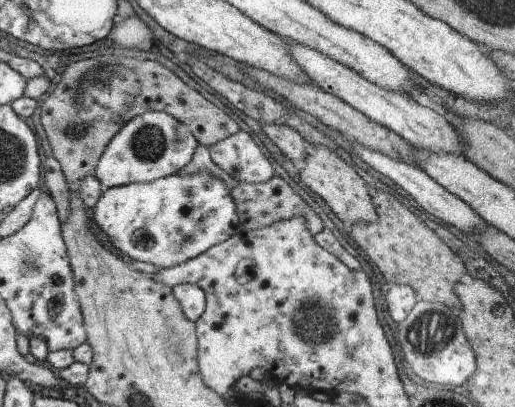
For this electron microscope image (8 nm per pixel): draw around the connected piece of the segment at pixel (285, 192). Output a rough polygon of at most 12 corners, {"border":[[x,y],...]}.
{"border":[[281,177],[241,182],[230,193],[245,231],[319,215]]}

